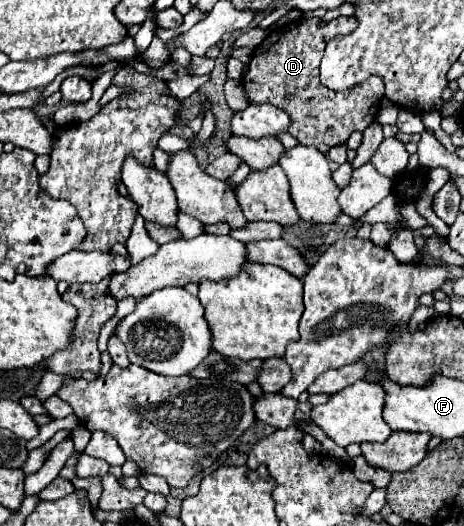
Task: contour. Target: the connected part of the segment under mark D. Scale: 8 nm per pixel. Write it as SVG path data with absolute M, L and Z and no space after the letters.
M309 16L299 22L289 22L269 32L269 36L255 48L247 72L241 78L251 104L273 104L285 110L291 118L289 134L297 138L299 144L315 146L323 154L327 154L331 146L345 144L351 132L363 132L375 120L381 98L385 96L385 84L379 76L371 76L357 84L357 88L345 92L329 90L319 82L319 62L325 44L333 40L333 36L347 36L355 28L355 16L339 16L331 22L323 22L321 16Z

